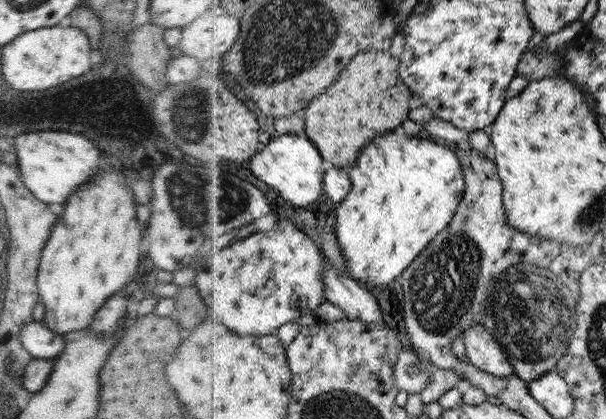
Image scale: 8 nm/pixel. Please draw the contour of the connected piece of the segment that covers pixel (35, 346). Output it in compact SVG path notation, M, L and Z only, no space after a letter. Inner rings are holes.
M31 321L21 331L21 344L33 358L55 361L65 343L65 336L51 330L45 322Z

